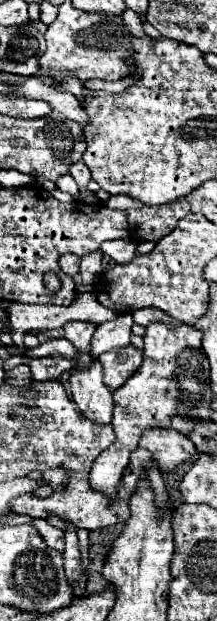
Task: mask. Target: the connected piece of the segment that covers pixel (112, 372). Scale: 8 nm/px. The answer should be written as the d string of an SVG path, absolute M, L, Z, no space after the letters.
M128 345L118 351L102 353L98 361L104 367L104 385L110 391L116 391L134 371L138 371L138 367L142 365L142 353L138 353L134 345Z

